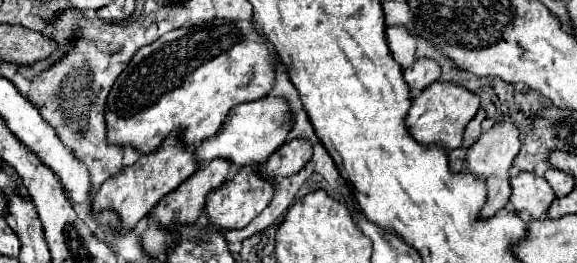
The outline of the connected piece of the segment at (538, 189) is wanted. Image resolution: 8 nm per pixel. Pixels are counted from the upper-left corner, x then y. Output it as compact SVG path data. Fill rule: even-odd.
M522 171L510 179L512 197L510 203L516 211L528 211L532 219L544 219L550 203L556 199L552 187L544 177Z

